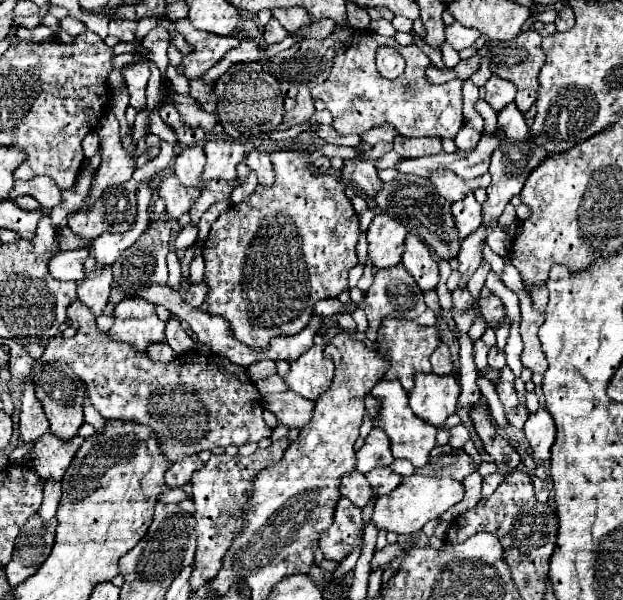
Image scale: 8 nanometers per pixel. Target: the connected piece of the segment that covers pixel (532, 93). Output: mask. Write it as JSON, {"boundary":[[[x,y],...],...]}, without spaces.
{"boundary":[[[529,29],[519,33],[515,39],[511,41],[503,41],[503,43],[495,43],[491,45],[491,71],[503,79],[509,79],[511,83],[515,83],[517,87],[517,97],[515,97],[515,105],[521,113],[527,113],[529,107],[535,103],[537,99],[537,91],[539,91],[539,71],[545,63],[545,53],[541,47],[541,37]]]}

